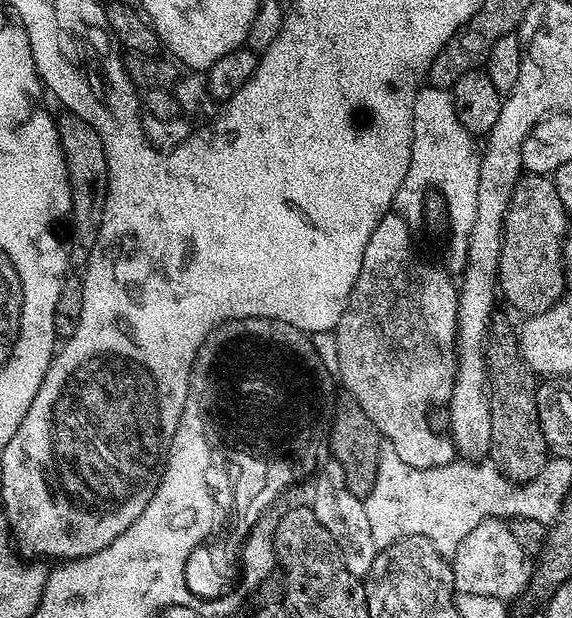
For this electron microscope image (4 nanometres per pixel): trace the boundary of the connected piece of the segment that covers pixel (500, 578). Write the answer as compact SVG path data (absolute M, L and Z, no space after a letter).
M485 519L473 531L467 533L465 539L458 545L457 551L451 557L452 569L454 571L454 583L460 594L485 595L487 598L511 601L512 598L521 594L530 586L532 560L525 553L524 549L513 533L509 531L504 520Z

